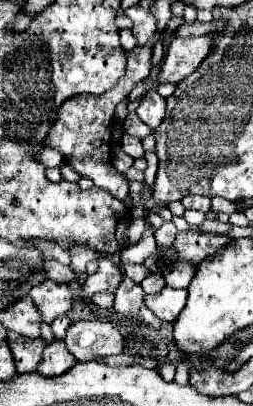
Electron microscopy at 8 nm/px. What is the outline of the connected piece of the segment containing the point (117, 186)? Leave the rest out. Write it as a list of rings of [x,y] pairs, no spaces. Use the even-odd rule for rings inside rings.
[[[156,38],[147,47],[136,47],[126,52],[126,72],[124,76],[118,80],[118,84],[98,96],[72,96],[70,100],[66,100],[58,112],[58,118],[54,122],[54,126],[48,132],[46,144],[56,148],[66,162],[80,174],[80,176],[88,176],[94,180],[94,184],[98,188],[108,190],[112,196],[116,196],[118,200],[126,200],[128,198],[128,182],[122,174],[118,174],[114,170],[114,166],[110,166],[110,146],[112,146],[112,120],[114,120],[114,108],[132,92],[132,88],[138,84],[138,80],[144,80],[152,69],[151,57],[152,47],[156,43]]]

